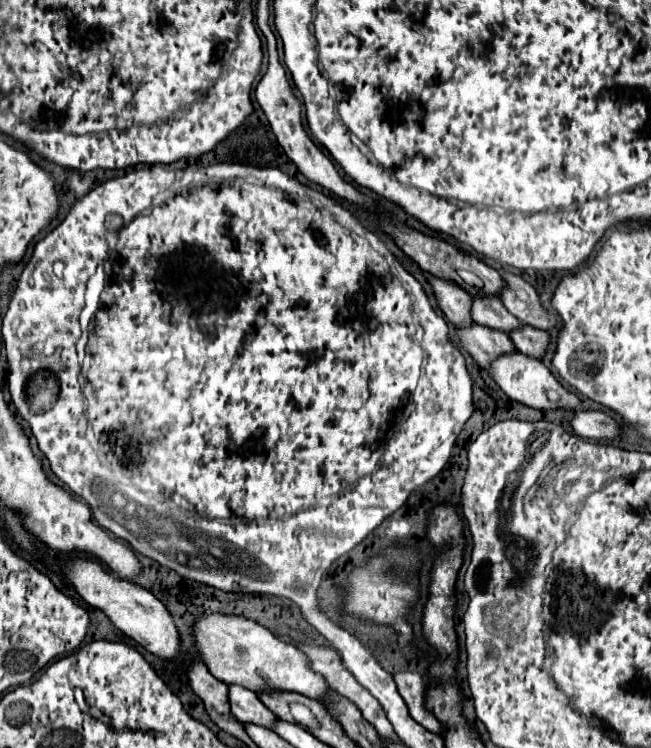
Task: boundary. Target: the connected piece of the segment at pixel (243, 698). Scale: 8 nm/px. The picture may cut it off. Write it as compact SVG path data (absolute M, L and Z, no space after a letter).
M229 686L229 702L231 712L233 716L237 716L237 720L273 730L277 716L257 698L255 692L249 692L247 688L241 686Z

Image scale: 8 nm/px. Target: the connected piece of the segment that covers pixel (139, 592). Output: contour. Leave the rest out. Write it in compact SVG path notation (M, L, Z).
M75 560L69 562L65 566L65 576L69 578L69 582L77 588L77 592L81 594L81 598L103 610L109 620L129 638L133 638L137 644L141 644L147 652L163 658L163 660L173 660L175 654L181 648L181 640L179 640L179 632L177 626L171 618L171 614L167 612L167 608L145 588L121 580L119 576L113 576L113 572L109 572L103 564L99 564L97 560Z

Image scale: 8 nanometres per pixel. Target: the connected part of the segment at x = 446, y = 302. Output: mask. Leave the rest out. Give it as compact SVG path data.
M425 274L425 276L431 282L439 308L449 318L449 322L455 328L471 328L475 324L471 318L471 296L465 290L457 288L455 284L449 284L431 274Z

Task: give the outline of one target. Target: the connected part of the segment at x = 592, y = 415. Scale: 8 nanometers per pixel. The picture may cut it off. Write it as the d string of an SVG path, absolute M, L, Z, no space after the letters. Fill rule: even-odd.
M587 410L577 412L571 422L573 430L581 438L593 438L593 440L613 440L621 434L621 426L607 414Z

